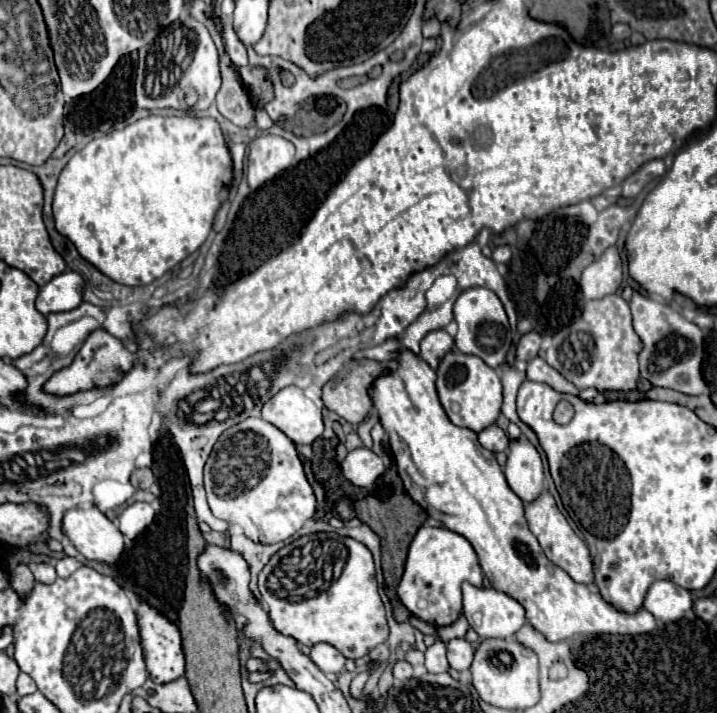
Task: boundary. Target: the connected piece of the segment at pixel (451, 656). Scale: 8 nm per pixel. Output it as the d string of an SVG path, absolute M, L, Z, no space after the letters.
M451 639L447 641L447 661L453 669L463 671L469 669L473 661L473 647L465 639Z

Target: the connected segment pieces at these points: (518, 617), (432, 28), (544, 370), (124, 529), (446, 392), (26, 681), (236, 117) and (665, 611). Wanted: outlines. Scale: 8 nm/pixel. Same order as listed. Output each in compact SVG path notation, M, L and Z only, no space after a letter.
M467 581L463 583L463 615L467 617L469 625L477 631L481 639L487 639L487 637L511 639L527 623L523 605L515 601L511 595L501 593L495 587L475 587Z
M429 19L423 23L423 37L425 39L439 39L441 37L441 25L437 19Z
M535 357L527 363L527 369L525 369L525 377L529 381L537 381L537 383L547 383L551 385L553 389L561 391L561 393L571 393L571 395L579 395L579 389L569 383L567 379L563 379L543 357Z
M131 503L129 507L125 507L119 515L119 529L125 537L129 539L137 539L155 519L155 511L149 503Z
M457 349L449 351L443 361L439 363L437 369L437 393L441 399L441 405L447 413L447 417L459 425L459 427L467 427L475 433L495 425L499 413L501 413L501 381L495 373L495 369L491 369L483 359L475 357L475 355L465 355Z
M19 673L19 679L17 679L17 695L19 695L19 697L23 697L23 695L35 693L35 691L37 691L35 681L33 681L27 673Z
M227 55L221 59L221 77L223 85L217 93L219 113L239 127L255 127L255 115L249 103L249 93L245 91L245 85L241 83L237 69L233 67Z
M655 581L643 601L643 607L659 621L677 621L693 607L691 593L673 581Z

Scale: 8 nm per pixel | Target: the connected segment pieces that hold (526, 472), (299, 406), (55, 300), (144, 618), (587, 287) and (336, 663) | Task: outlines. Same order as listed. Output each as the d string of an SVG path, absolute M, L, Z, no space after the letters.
M525 437L517 443L509 443L507 465L503 471L509 487L523 503L531 503L547 491L543 483L541 457Z
M295 385L273 395L263 405L261 417L283 431L295 445L311 445L323 433L321 409Z
M63 271L55 275L47 285L39 289L35 307L39 313L61 313L75 309L83 299L83 279L75 271Z
M145 599L139 601L139 611L137 611L137 625L139 625L139 635L141 635L141 647L145 655L145 665L149 679L163 685L177 681L179 677L185 675L185 653L183 653L183 639L177 623L173 623L169 617L165 617L157 607L151 607Z
M609 247L597 261L593 261L581 277L585 299L603 299L617 293L623 283L623 265L615 247Z
M317 643L311 647L311 661L323 671L331 675L339 675L345 667L345 657L329 643Z

